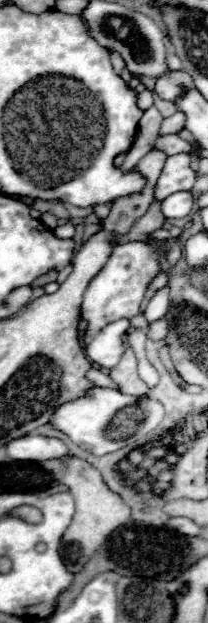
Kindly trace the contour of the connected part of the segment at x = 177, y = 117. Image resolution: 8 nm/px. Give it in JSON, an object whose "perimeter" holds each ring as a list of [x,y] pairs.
{"perimeter":[[[177,111],[175,115],[163,119],[163,125],[161,125],[161,135],[167,135],[167,133],[179,133],[185,125],[185,115],[181,111]]]}

